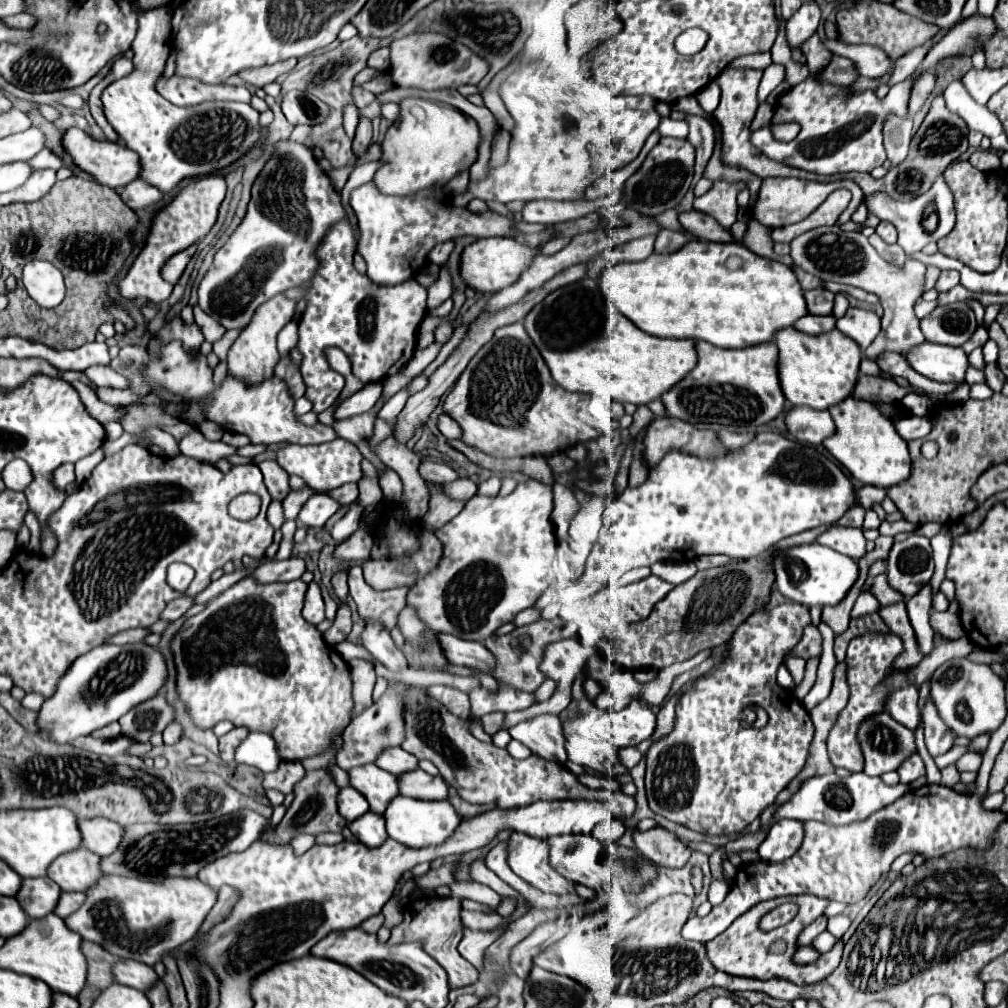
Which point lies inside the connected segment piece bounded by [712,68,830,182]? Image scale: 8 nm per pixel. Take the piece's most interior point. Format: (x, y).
(738, 105)

